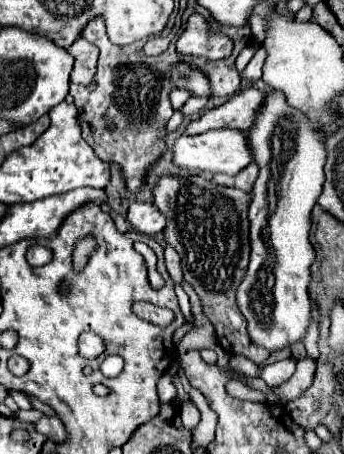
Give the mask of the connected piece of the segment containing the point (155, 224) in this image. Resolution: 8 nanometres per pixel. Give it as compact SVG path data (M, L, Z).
M131 203L129 213L127 213L129 225L143 235L159 235L165 227L165 215L155 209L153 203Z

